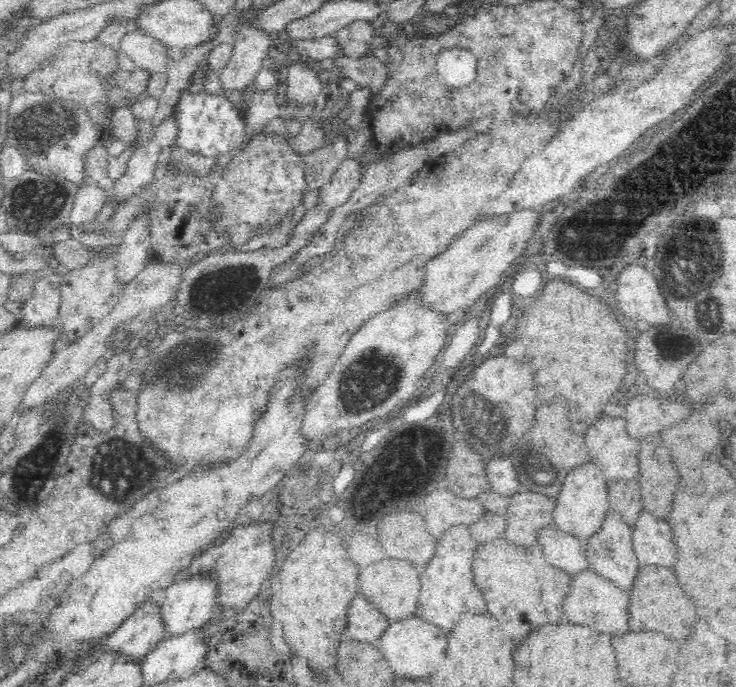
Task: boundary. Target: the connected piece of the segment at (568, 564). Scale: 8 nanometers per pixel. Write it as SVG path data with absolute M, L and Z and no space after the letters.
M551 527L538 532L546 561L567 574L577 574L589 566L586 549L574 536L556 533Z

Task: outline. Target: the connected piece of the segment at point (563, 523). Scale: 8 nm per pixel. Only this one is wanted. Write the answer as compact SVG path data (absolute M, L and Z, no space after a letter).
M592 462L576 466L568 472L562 484L562 490L556 498L554 512L552 512L552 520L558 530L560 528L570 530L572 534L580 536L580 540L585 540L602 524L606 510L606 498L606 480L604 480L602 470Z

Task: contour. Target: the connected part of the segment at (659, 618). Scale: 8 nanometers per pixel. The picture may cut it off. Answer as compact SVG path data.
M640 566L630 590L630 606L628 606L628 624L632 630L658 630L674 628L674 622L690 622L690 614L696 610L686 610L686 596L678 588L672 570L660 566Z

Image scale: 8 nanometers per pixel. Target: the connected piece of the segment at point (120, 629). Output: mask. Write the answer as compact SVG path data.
M146 600L142 606L136 608L132 614L128 615L117 627L114 627L109 633L92 639L89 642L89 649L73 660L78 670L86 668L88 664L96 661L97 658L104 653L121 653L128 658L140 661L140 659L152 650L158 641L164 638L163 626L161 625L160 608L156 603Z

